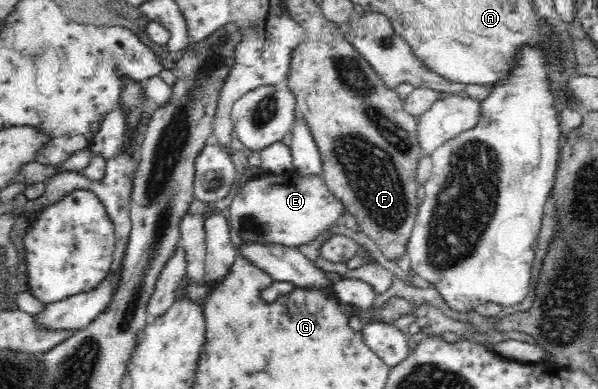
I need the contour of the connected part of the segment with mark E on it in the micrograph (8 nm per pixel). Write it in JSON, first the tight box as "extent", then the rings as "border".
{"extent":[229,169,345,246],"border":[[[294,169],[282,174],[248,180],[238,189],[229,205],[229,226],[244,242],[303,246],[326,233],[345,213],[320,176],[304,178]]]}

